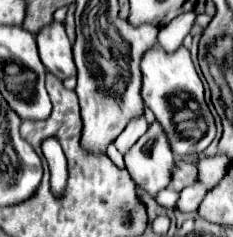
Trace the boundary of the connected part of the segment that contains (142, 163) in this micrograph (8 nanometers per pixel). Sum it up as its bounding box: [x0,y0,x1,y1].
[124,122,174,196]

